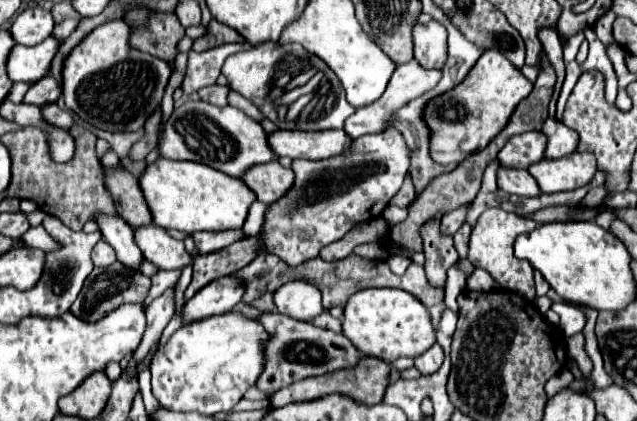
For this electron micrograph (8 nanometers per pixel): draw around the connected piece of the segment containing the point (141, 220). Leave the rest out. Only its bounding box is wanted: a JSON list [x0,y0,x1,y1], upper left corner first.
[104,167,152,227]

